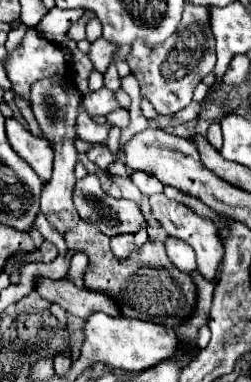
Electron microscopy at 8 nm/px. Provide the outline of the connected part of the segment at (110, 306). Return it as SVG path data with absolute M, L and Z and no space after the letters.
M39 277L35 291L39 297L47 299L49 303L57 303L65 311L87 319L93 311L101 311L107 315L119 315L119 307L115 301L103 293L95 293L89 289L77 289L67 279L45 279Z

